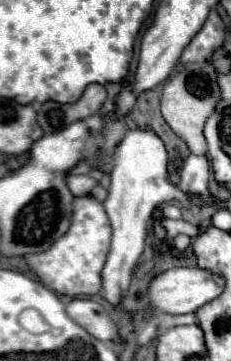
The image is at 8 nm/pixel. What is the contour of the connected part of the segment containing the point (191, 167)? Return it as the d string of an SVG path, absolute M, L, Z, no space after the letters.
M189 155L181 169L181 183L177 185L181 191L189 191L189 193L205 193L207 191L207 181L209 181L209 159L205 155Z

